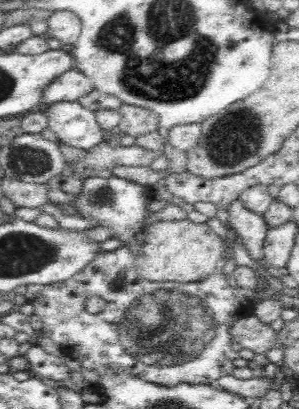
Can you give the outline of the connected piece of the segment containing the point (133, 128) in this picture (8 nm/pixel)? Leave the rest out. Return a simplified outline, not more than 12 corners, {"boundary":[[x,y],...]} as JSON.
{"boundary":[[123,104],[121,134],[136,138],[158,129],[159,115]]}

